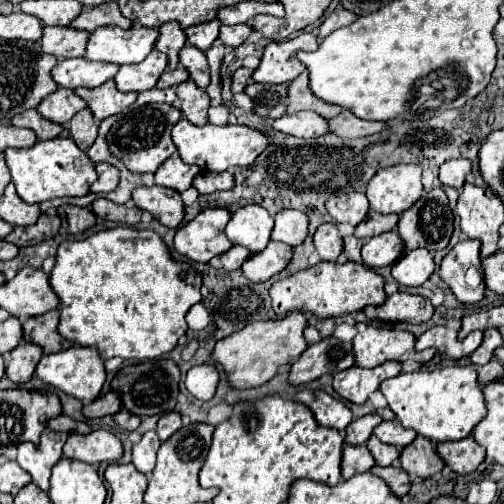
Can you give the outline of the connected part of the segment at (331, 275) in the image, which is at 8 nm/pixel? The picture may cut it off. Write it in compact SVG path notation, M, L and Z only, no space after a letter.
M319 262L313 268L305 268L295 274L279 278L271 286L269 294L273 300L273 310L279 316L293 312L293 310L311 310L319 318L329 318L329 316L343 316L349 312L357 312L357 310L363 310L365 306L371 306L371 304L385 302L387 294L383 290L383 284L385 284L383 276L373 272L365 264Z

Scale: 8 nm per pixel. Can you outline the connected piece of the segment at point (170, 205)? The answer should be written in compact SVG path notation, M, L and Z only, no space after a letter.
M139 186L133 190L131 198L139 210L147 210L167 228L177 228L183 220L183 202L179 198L179 192L171 188Z

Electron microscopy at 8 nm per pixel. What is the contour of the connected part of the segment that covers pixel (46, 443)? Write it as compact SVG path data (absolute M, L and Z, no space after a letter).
M45 430L41 434L39 448L35 448L31 442L21 442L21 446L17 446L17 464L31 474L33 482L43 492L49 490L51 468L63 456L63 444L65 444L67 436L69 434L65 434L65 432Z

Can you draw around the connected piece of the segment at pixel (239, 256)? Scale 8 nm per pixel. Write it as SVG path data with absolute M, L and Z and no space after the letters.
M233 246L229 252L225 252L221 256L221 262L223 262L223 268L225 270L237 270L247 258L249 258L249 250L245 250L245 246Z

